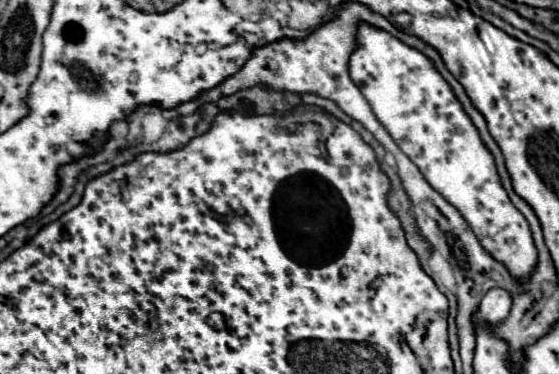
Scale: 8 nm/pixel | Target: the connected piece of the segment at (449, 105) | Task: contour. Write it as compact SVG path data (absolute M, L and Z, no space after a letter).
M363 23L357 41L359 47L351 55L349 75L369 101L377 119L401 151L419 167L429 185L457 207L485 251L505 263L515 279L529 279L537 263L529 225L501 187L493 157L451 87L425 55L381 29Z

